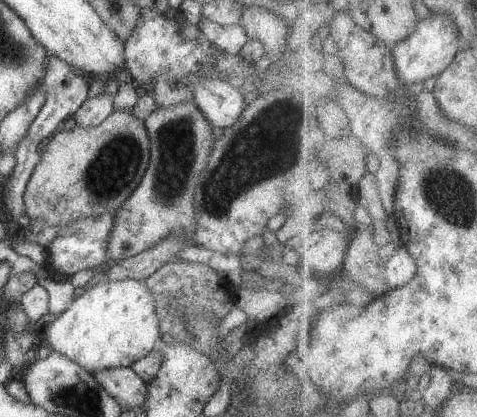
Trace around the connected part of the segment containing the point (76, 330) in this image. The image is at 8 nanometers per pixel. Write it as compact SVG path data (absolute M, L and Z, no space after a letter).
M107 281L78 296L43 330L43 342L93 375L100 370L130 367L157 348L158 326L155 299L143 281Z

